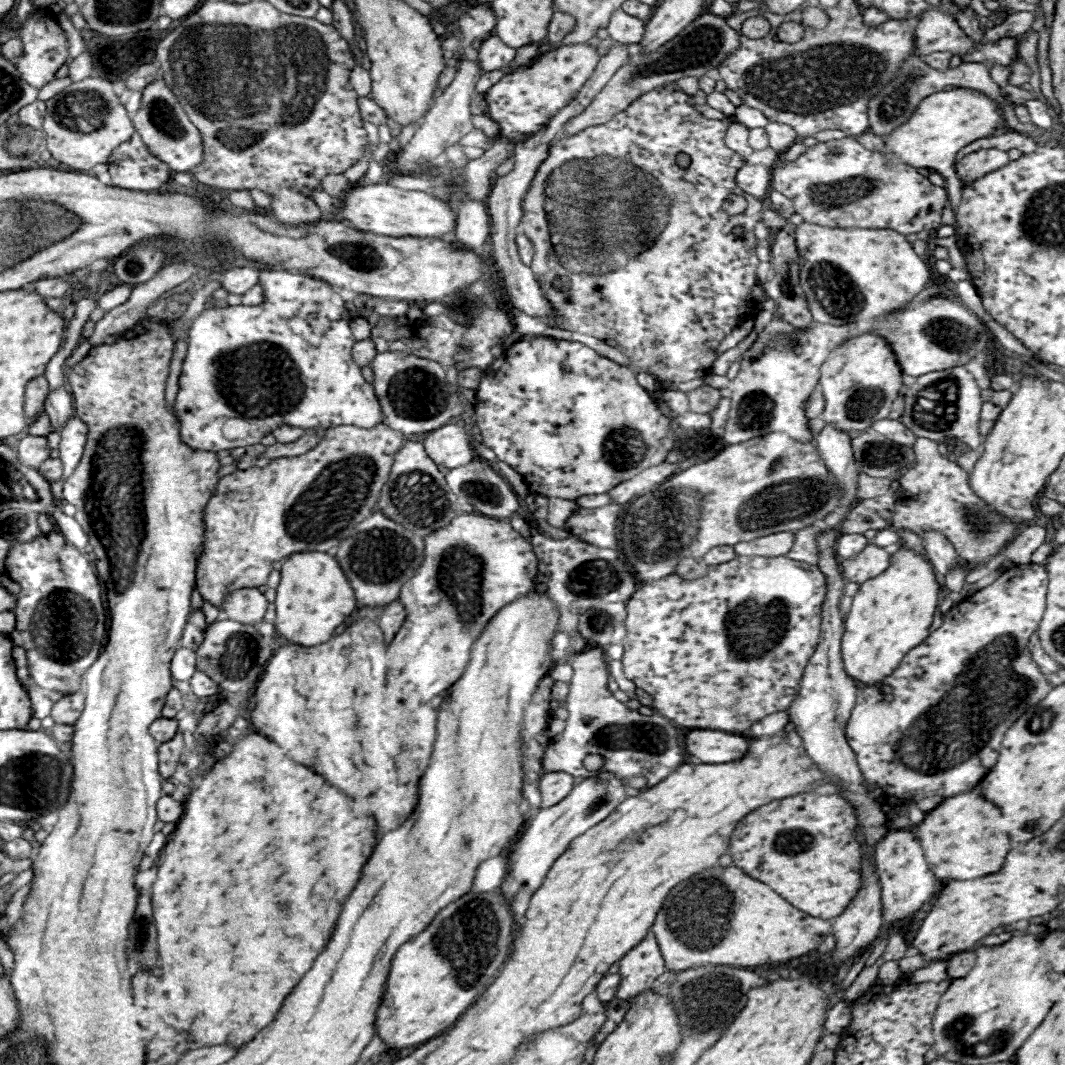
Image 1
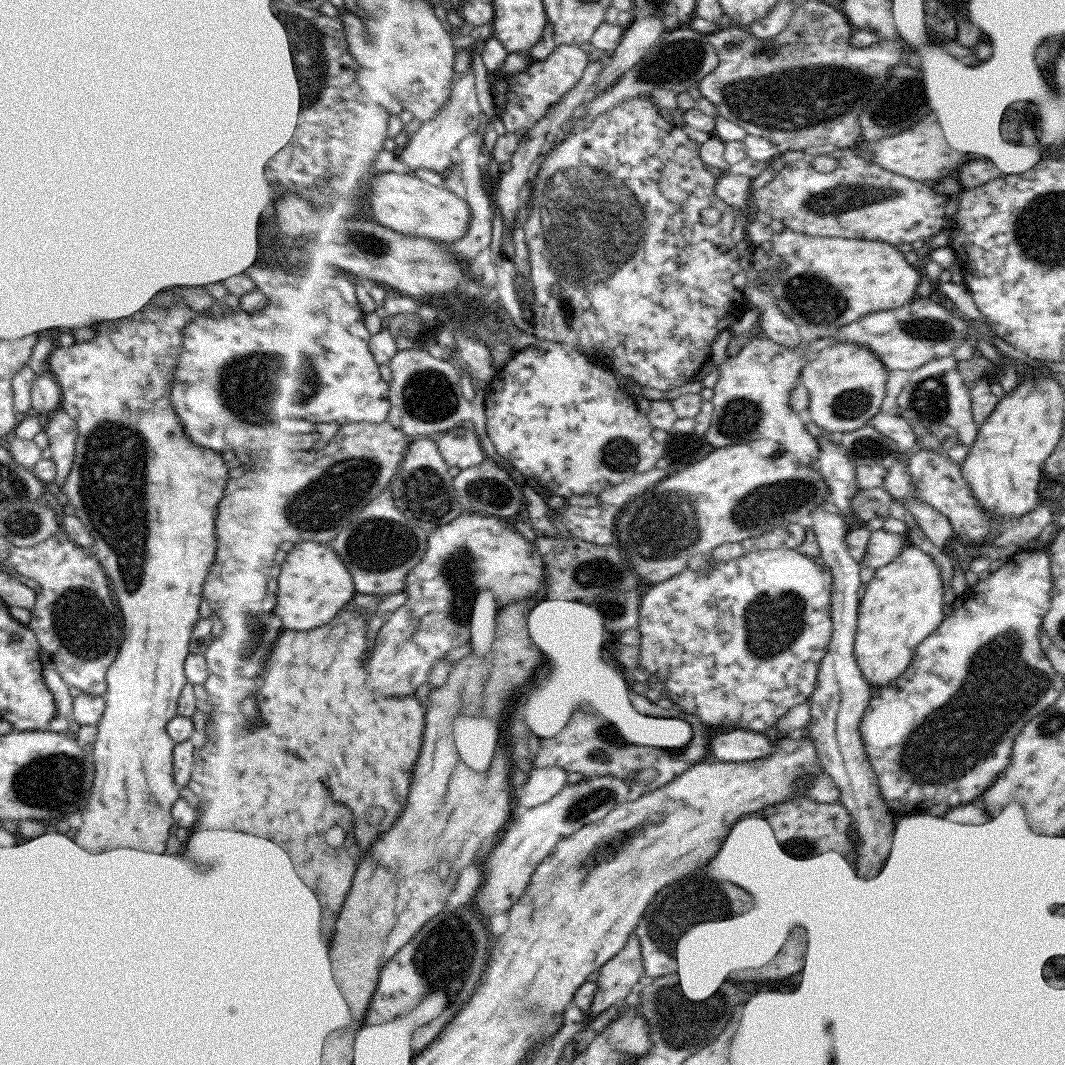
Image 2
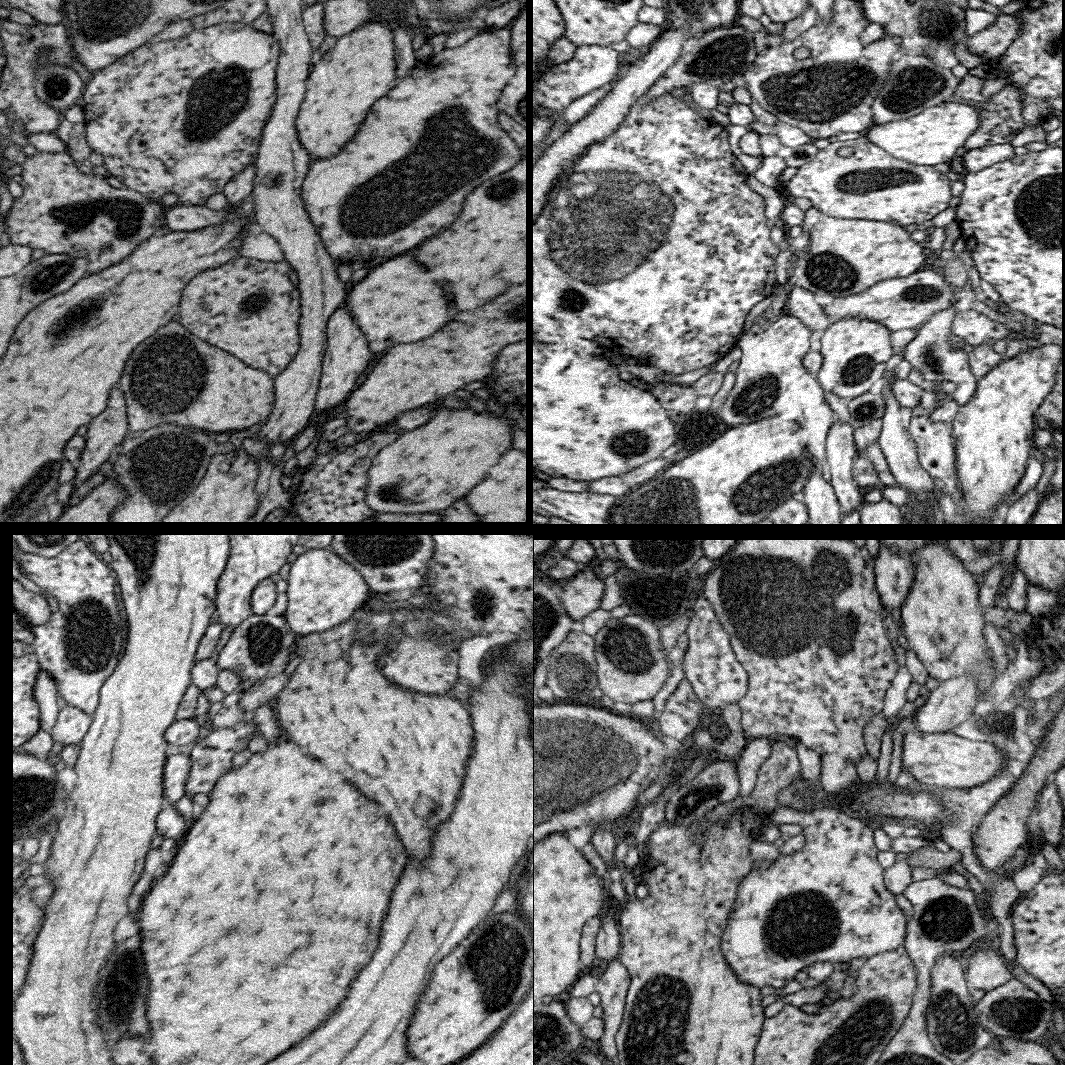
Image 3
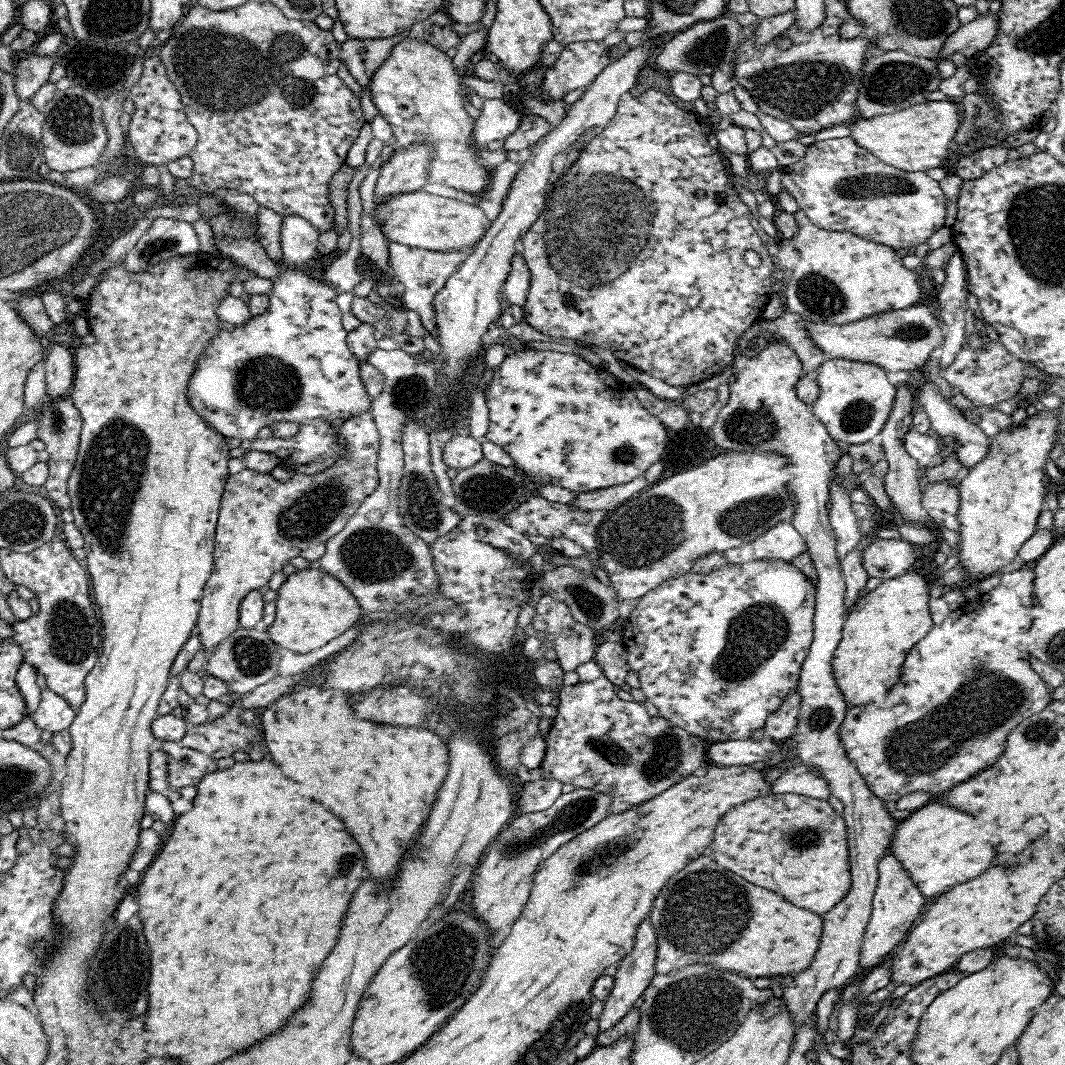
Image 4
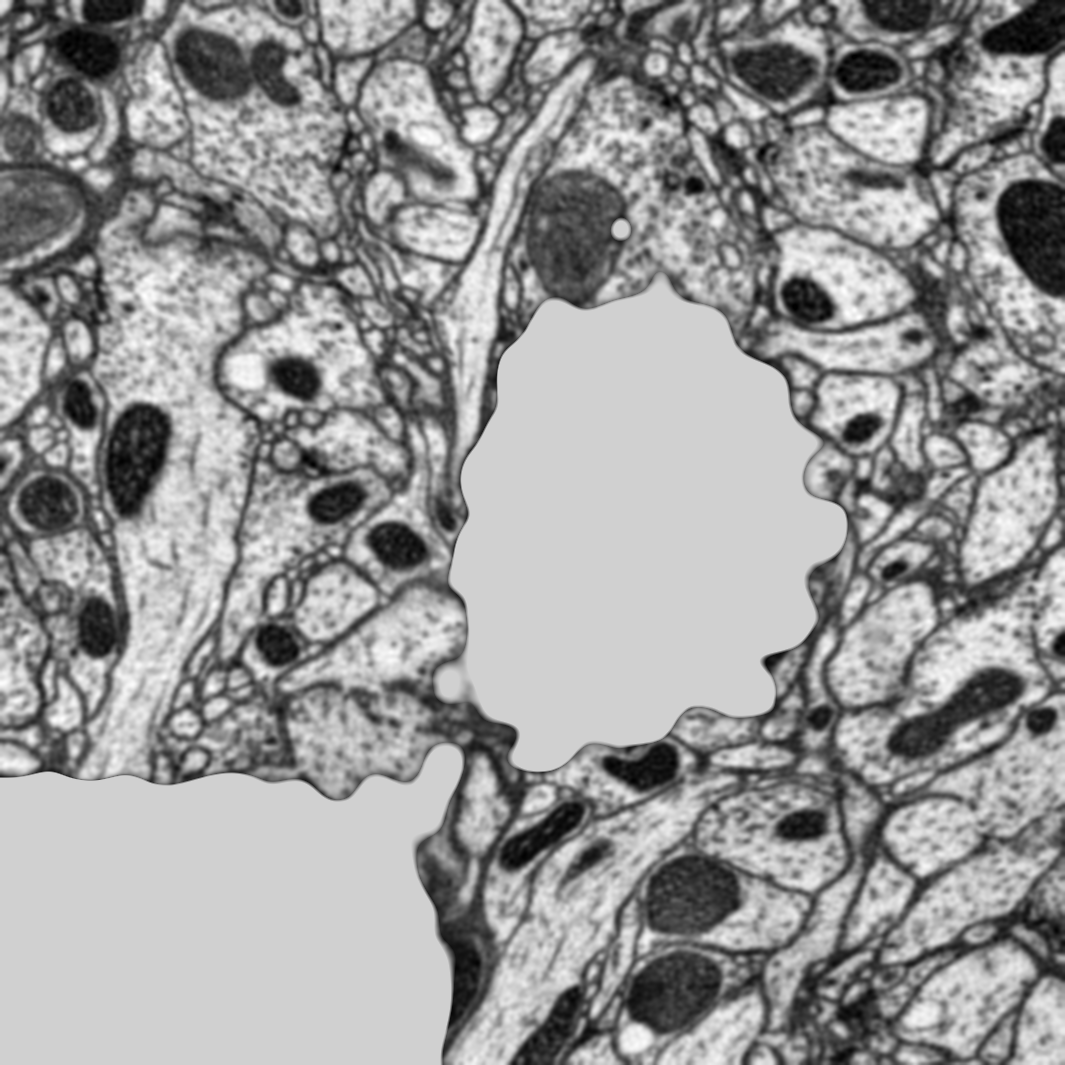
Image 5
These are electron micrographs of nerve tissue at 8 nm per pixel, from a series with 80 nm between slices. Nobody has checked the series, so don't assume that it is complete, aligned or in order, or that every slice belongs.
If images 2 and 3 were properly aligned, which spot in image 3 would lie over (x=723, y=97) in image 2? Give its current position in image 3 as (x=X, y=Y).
(x=761, y=90)

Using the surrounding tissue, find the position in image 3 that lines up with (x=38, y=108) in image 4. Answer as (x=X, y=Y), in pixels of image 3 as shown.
(x=588, y=635)

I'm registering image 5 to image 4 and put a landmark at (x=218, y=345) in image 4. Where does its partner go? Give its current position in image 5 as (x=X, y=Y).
(x=237, y=333)

